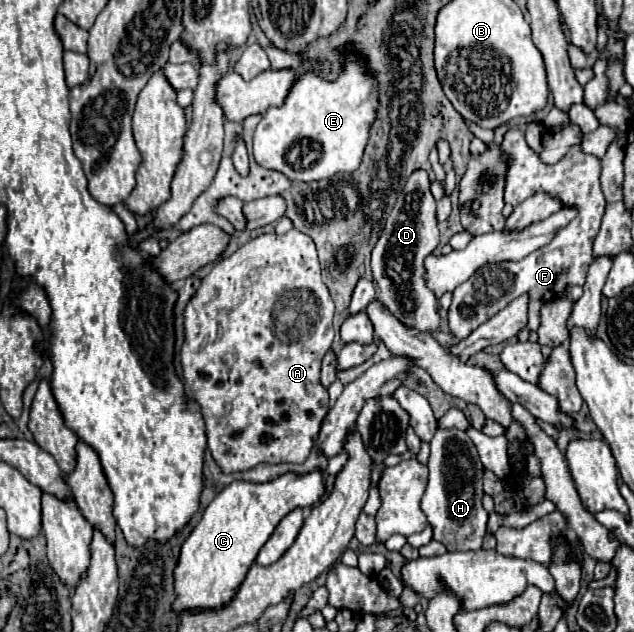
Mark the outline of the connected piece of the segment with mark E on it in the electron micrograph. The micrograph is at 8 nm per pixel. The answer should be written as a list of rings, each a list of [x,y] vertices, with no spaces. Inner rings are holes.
[[[350,56],[344,72],[336,82],[326,82],[320,74],[308,72],[296,80],[282,108],[270,108],[254,132],[254,160],[258,166],[282,172],[292,182],[310,182],[330,178],[338,172],[354,172],[360,166],[362,152],[368,140],[368,128],[374,120],[374,110],[378,106],[378,92],[374,78],[366,66]]]

